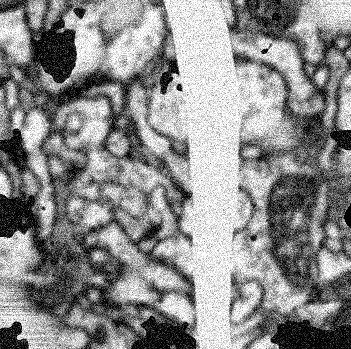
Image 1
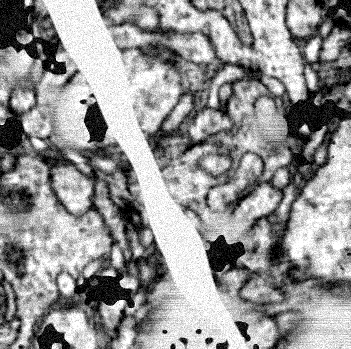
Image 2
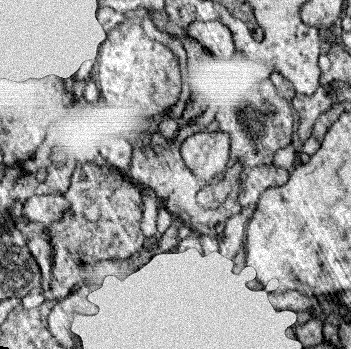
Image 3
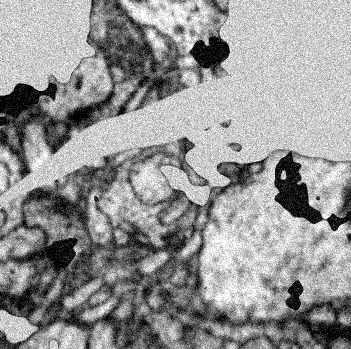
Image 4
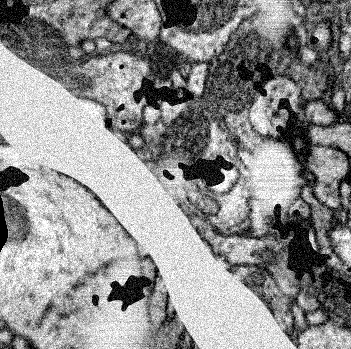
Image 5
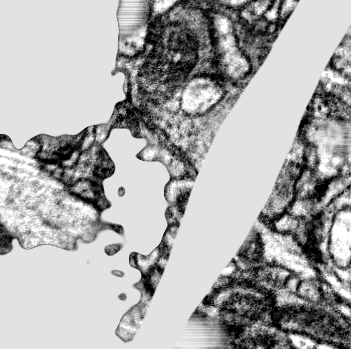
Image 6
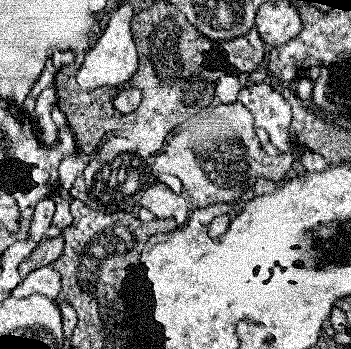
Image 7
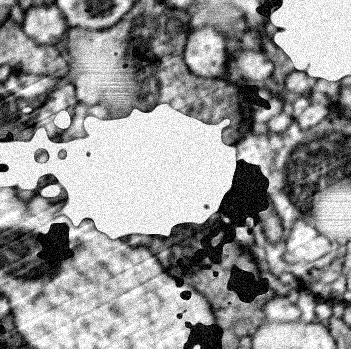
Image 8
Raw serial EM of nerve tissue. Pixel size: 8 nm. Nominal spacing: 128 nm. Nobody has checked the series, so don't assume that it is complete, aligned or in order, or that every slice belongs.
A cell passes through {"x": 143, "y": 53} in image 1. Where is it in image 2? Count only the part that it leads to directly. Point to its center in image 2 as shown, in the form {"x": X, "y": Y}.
{"x": 264, "y": 0}

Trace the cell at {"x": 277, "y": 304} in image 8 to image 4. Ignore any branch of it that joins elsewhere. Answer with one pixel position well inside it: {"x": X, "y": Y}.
{"x": 76, "y": 300}

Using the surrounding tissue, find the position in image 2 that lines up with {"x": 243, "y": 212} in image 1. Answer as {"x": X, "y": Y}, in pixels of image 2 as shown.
{"x": 74, "y": 202}

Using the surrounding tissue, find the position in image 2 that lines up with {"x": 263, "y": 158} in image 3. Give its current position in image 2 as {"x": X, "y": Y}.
{"x": 273, "y": 161}

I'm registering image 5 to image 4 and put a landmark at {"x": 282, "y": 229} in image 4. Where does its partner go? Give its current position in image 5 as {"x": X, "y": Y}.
{"x": 66, "y": 245}

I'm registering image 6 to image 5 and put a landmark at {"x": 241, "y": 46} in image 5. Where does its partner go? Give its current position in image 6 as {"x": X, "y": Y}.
{"x": 168, "y": 44}

